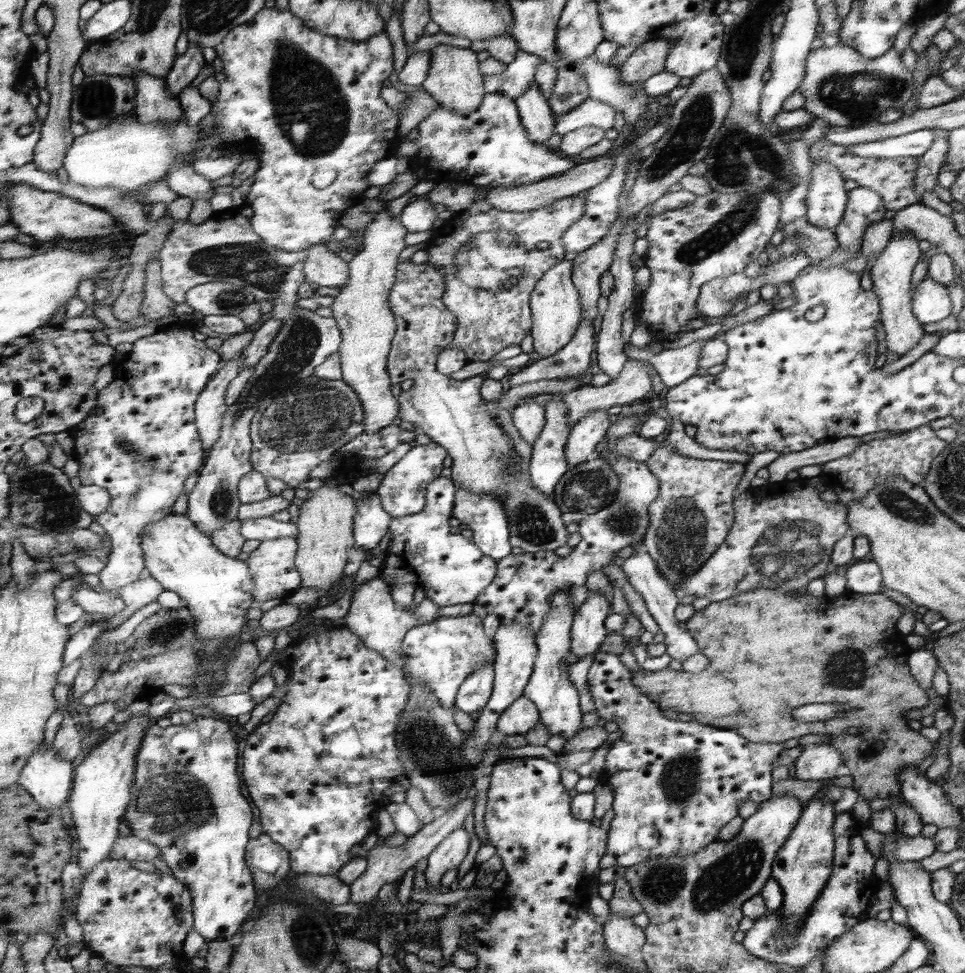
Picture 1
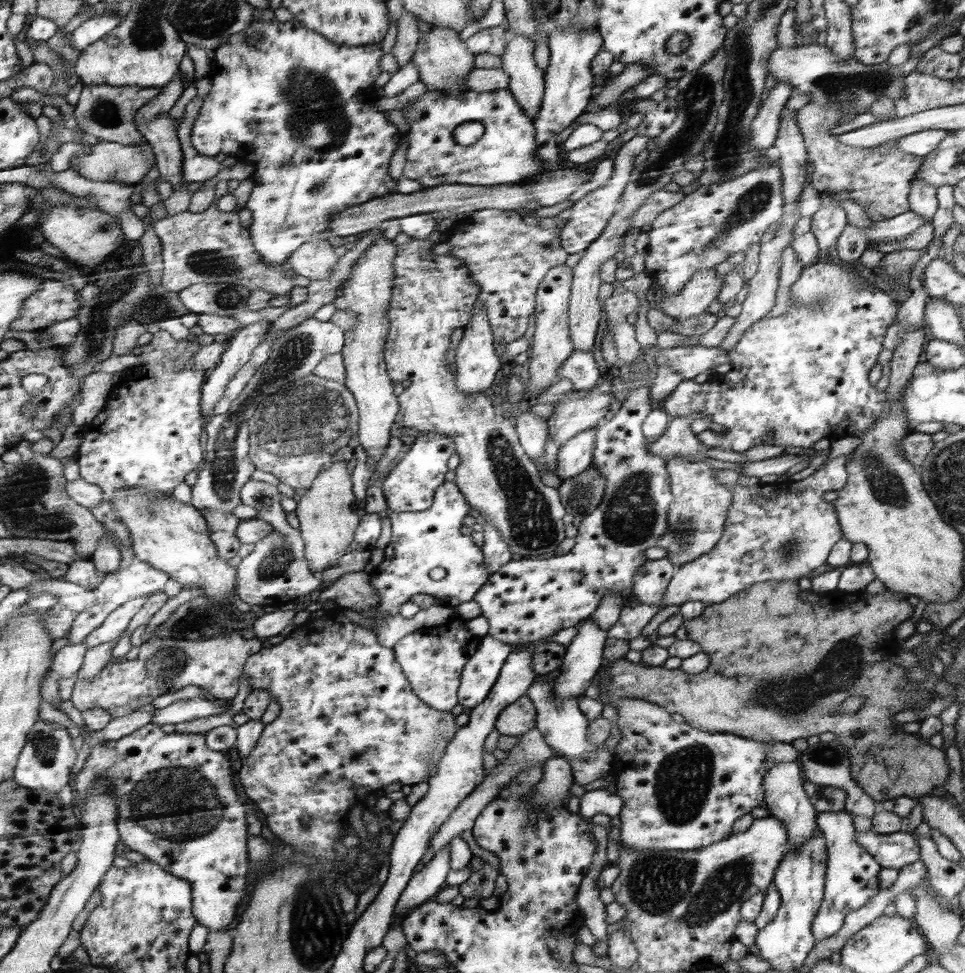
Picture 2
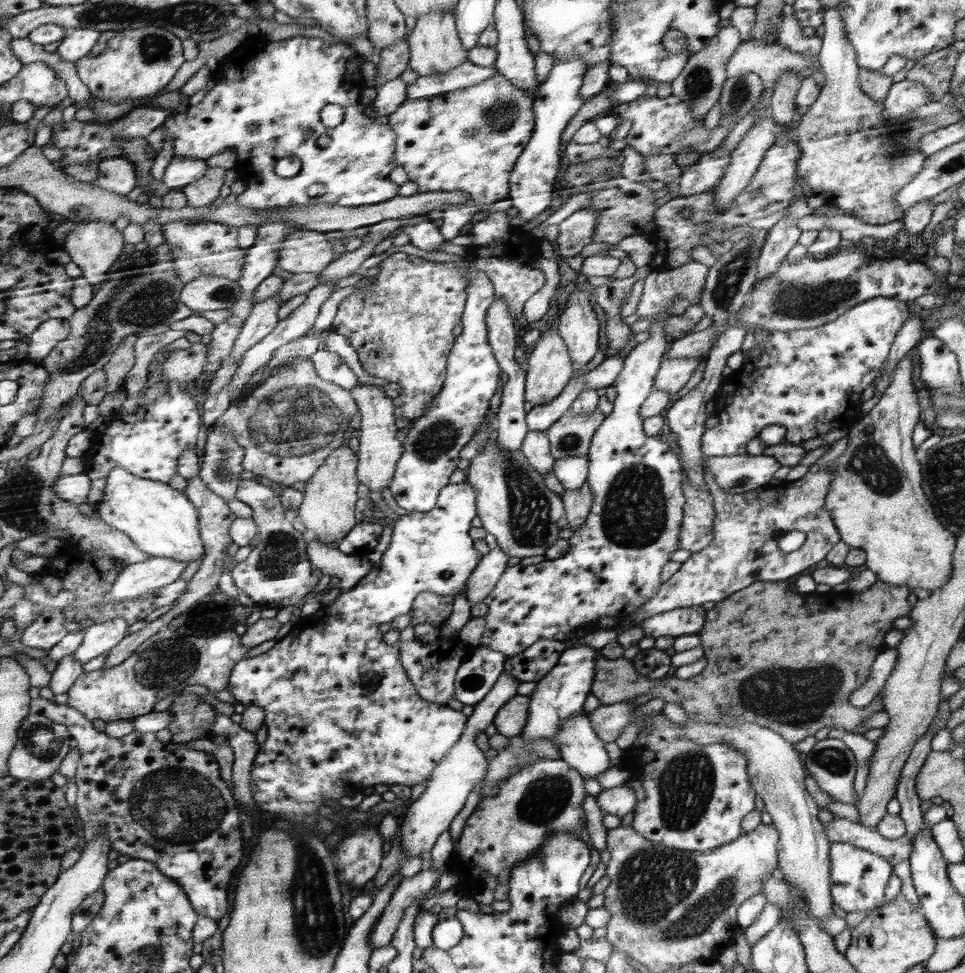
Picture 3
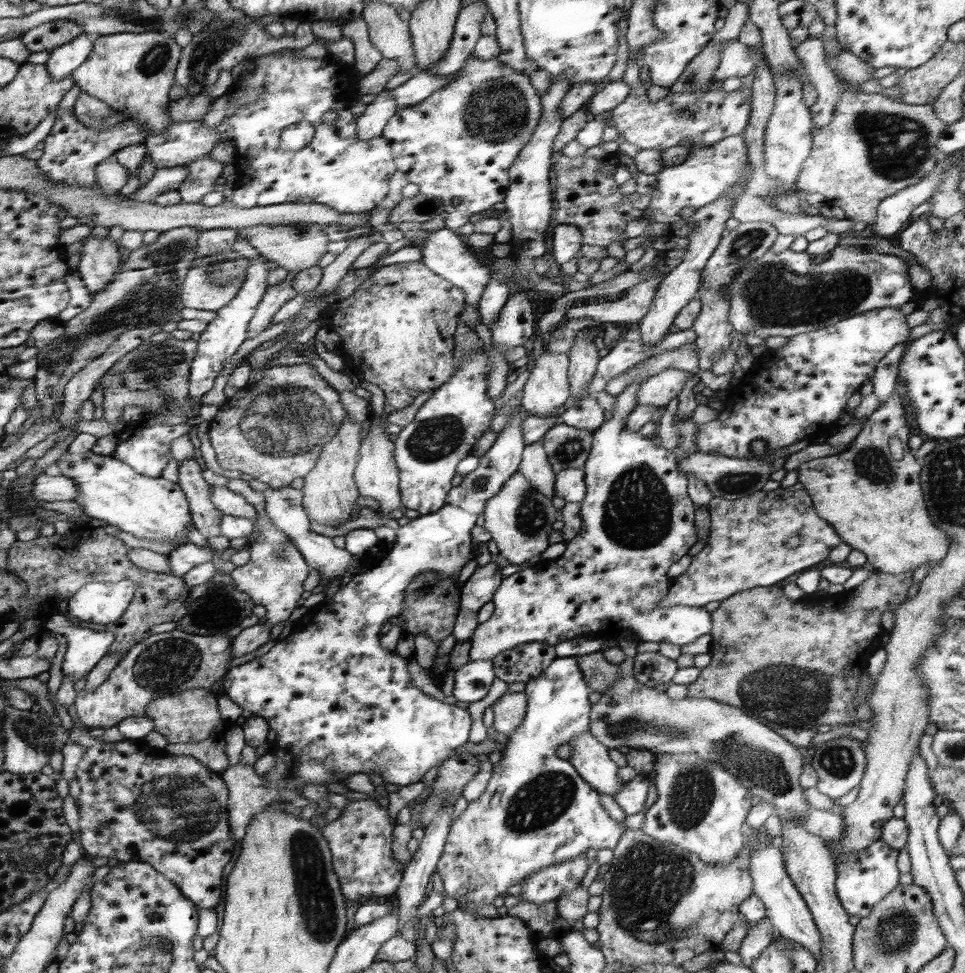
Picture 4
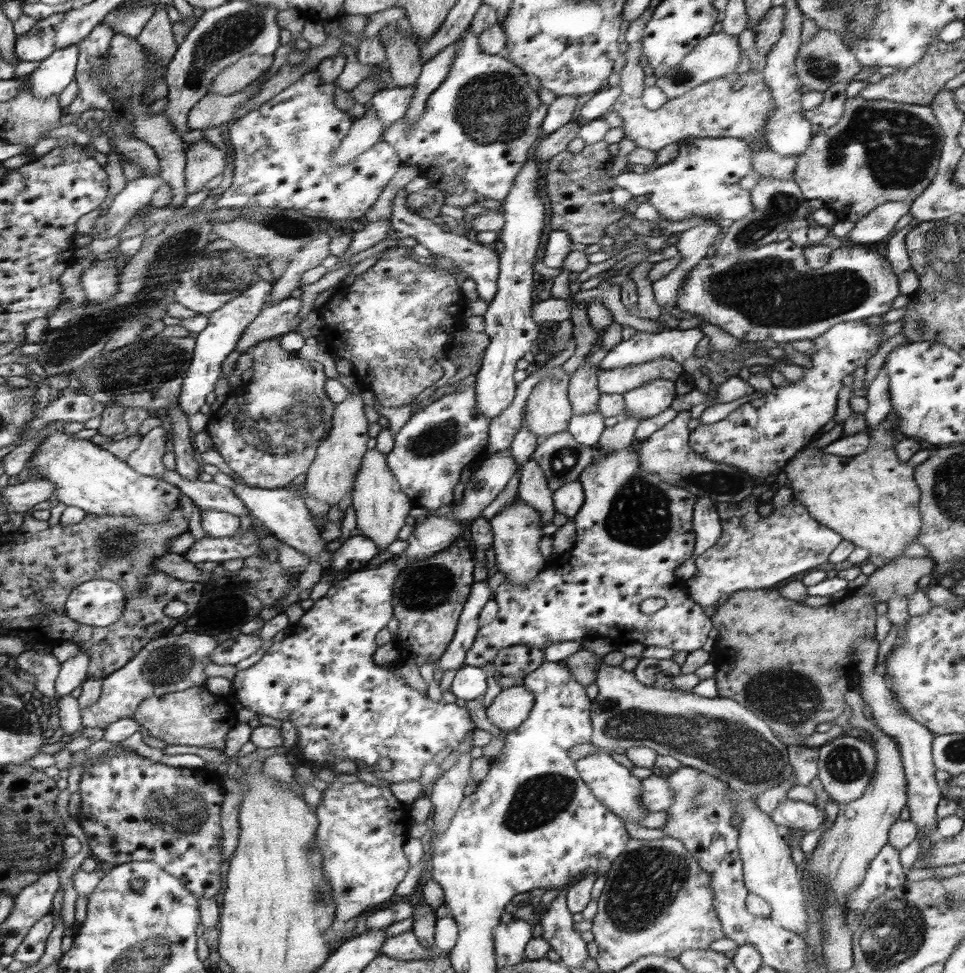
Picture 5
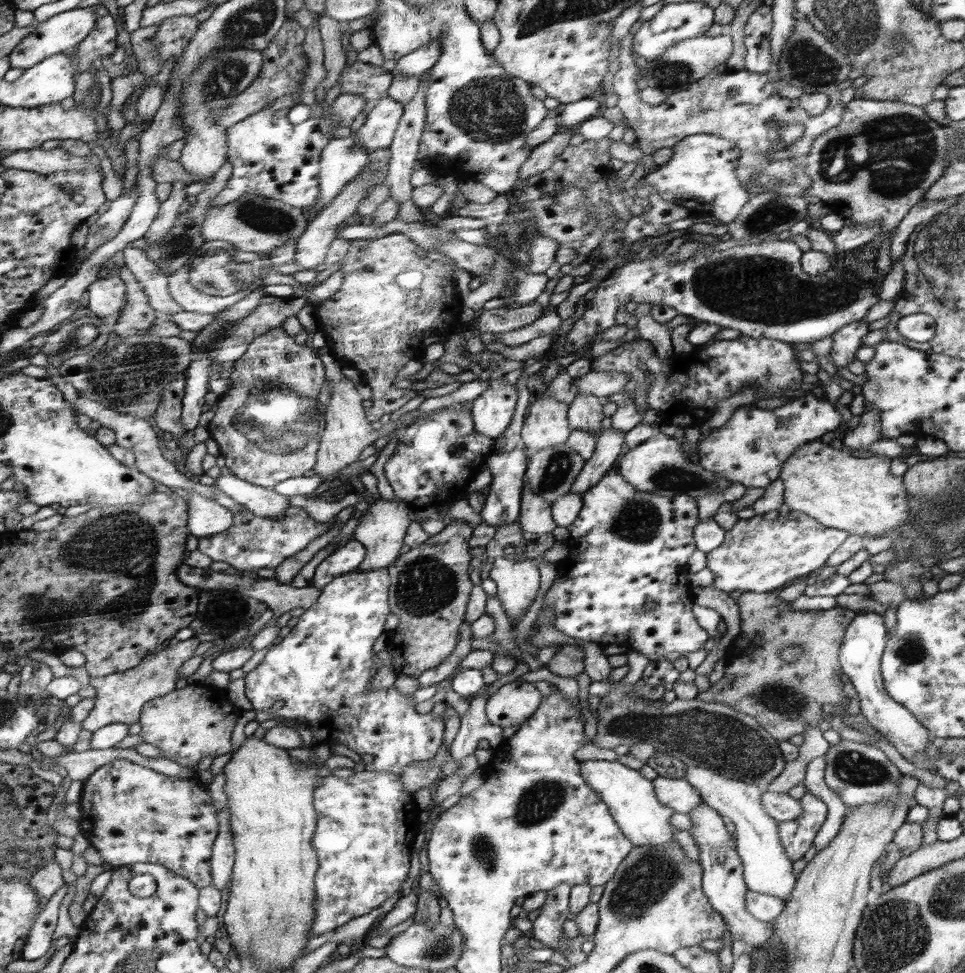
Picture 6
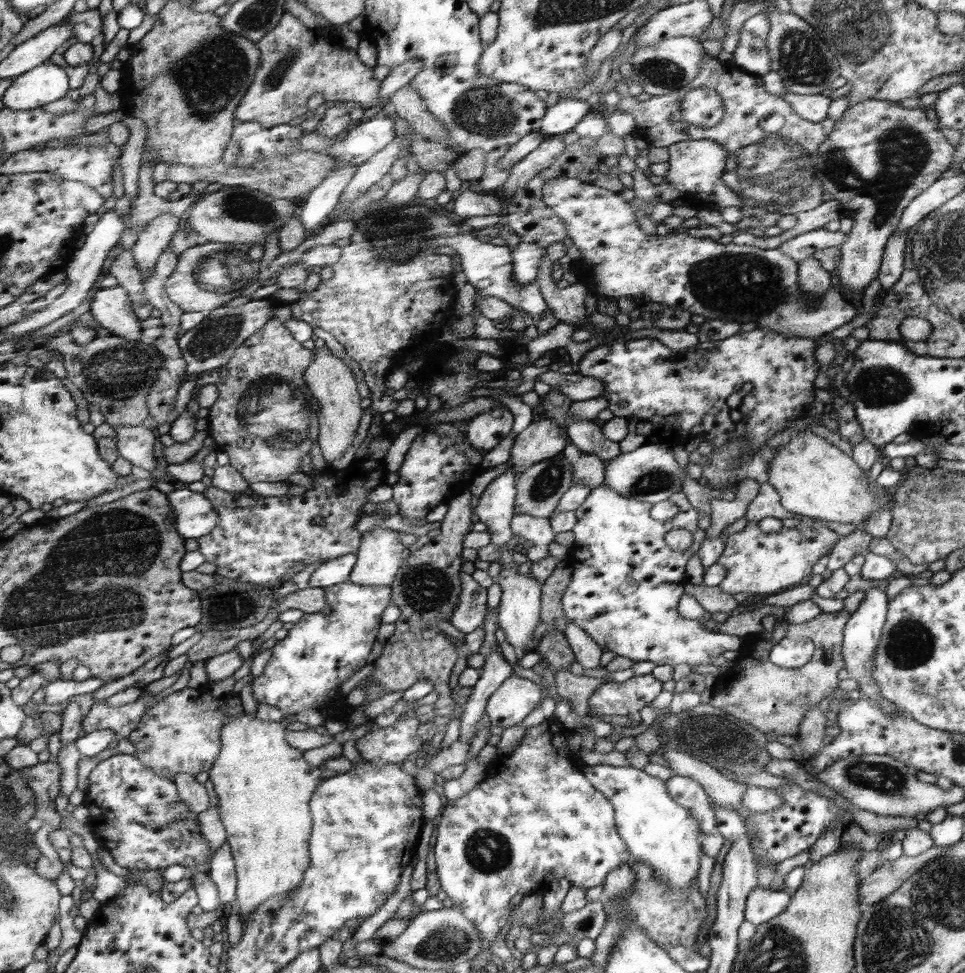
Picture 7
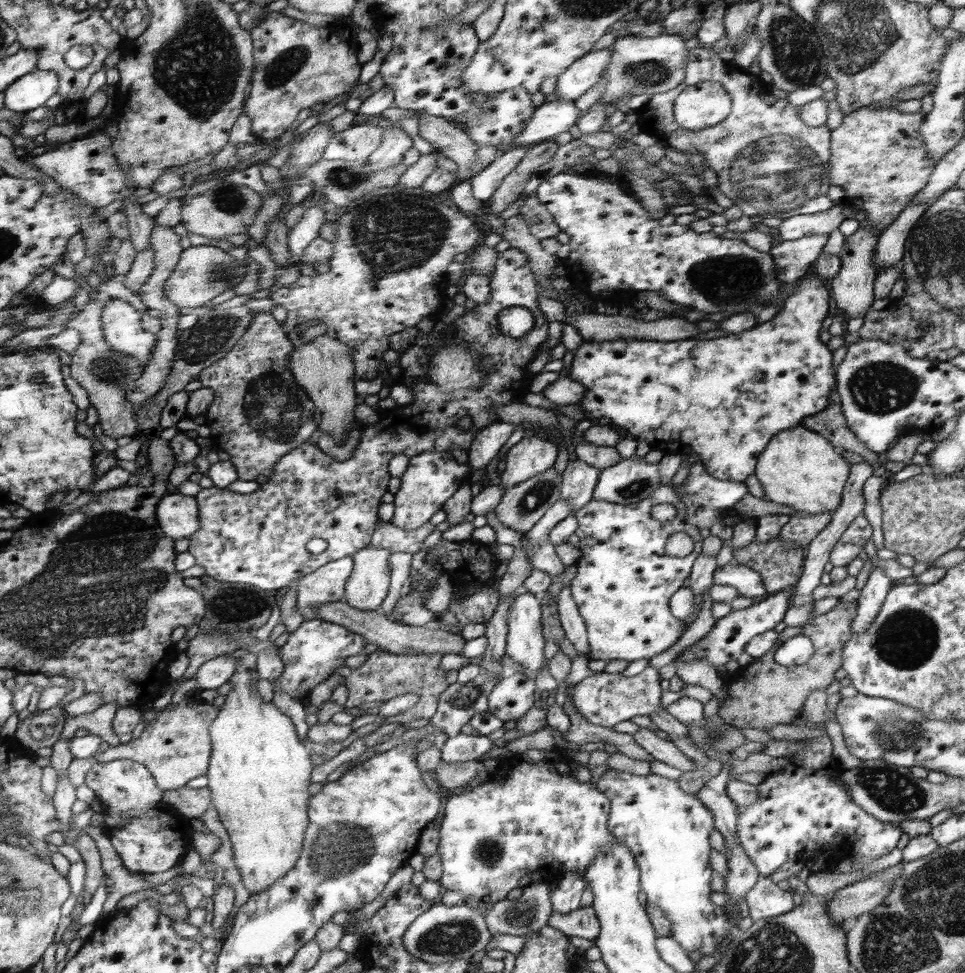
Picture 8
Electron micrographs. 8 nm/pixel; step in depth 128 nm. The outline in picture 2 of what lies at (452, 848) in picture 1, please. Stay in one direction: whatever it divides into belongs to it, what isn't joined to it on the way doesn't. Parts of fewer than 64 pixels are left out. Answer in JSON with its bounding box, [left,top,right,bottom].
[394,846,450,923]

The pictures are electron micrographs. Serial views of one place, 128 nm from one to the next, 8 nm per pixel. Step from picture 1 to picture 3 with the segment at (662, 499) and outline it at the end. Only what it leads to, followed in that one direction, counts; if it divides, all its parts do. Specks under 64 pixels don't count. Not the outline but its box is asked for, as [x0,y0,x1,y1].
[680,471,718,554]

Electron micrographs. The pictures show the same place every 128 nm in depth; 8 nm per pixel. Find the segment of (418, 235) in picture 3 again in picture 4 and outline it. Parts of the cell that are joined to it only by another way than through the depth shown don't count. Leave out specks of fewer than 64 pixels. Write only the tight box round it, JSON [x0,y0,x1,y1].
[395,227,494,515]

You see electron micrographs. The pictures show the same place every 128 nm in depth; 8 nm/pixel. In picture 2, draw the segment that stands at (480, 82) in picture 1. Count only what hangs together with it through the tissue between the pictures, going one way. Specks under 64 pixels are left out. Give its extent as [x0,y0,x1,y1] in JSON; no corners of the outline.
[412,25,476,96]

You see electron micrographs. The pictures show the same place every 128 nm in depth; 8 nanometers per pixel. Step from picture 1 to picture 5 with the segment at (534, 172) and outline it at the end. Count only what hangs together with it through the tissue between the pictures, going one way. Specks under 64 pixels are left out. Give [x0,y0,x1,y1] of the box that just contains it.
[382,30,549,209]

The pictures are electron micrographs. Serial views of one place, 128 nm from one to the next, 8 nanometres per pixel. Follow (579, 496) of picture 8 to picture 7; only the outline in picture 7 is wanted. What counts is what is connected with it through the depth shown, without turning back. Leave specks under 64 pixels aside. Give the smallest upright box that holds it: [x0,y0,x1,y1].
[563,443,608,490]

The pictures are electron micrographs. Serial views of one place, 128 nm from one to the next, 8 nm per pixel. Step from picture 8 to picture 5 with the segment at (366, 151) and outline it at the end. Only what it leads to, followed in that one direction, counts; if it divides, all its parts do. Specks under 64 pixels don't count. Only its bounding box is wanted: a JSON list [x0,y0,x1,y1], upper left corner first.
[372,85,416,134]

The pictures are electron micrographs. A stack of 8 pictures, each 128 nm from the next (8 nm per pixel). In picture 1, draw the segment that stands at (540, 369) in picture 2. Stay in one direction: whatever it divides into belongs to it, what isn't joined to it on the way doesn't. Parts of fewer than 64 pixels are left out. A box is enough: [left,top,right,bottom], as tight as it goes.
[530,259,583,359]

